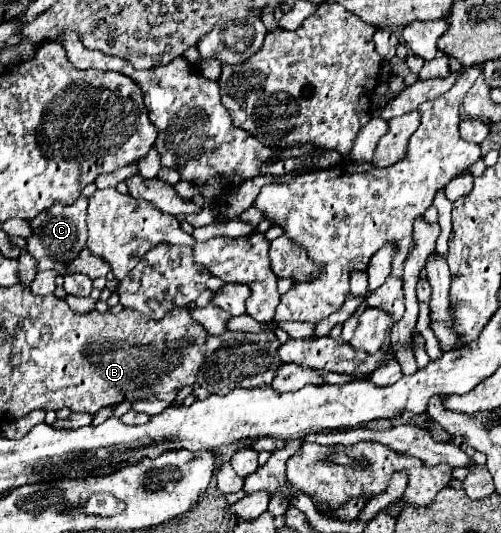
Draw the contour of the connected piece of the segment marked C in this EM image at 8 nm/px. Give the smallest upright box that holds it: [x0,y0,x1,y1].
[26,196,88,262]

